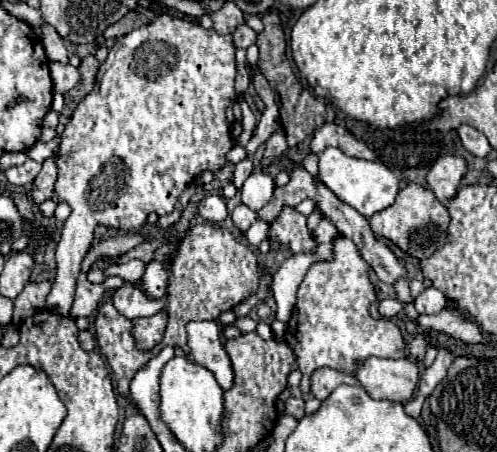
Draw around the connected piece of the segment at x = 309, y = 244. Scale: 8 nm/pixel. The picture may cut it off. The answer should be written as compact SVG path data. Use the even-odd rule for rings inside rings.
M282 206L276 220L270 222L268 238L272 242L278 242L278 244L290 248L292 254L316 252L316 248L318 248L316 238L312 236L312 232L306 226L306 216L290 206Z

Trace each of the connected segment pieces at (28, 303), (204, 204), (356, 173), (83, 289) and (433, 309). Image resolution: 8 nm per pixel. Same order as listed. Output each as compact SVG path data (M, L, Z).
M28 282L24 286L24 290L20 292L20 296L14 298L14 314L12 314L12 324L20 324L24 322L28 316L40 312L46 308L46 296L52 288L52 282Z
M216 194L204 196L204 198L198 202L198 214L200 214L206 222L212 222L212 224L222 222L222 220L228 216L224 198L222 198L222 196L216 196Z
M326 148L320 154L318 176L342 202L350 204L366 218L388 208L396 200L396 194L398 194L398 178L382 162L350 158L338 148Z
M81 272L80 278L78 278L74 306L72 306L72 316L74 318L90 316L98 308L98 304L102 302L102 298L108 290L120 288L124 284L126 284L124 278L106 278L102 284L90 284L87 280L87 273Z
M426 288L416 300L414 300L414 306L418 310L418 314L436 314L446 308L448 300L446 296L438 290L438 288Z

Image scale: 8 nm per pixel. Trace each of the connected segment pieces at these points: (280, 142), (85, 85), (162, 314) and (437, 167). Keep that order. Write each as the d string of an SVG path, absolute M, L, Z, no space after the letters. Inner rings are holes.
M276 130L268 140L266 140L266 148L264 148L264 158L262 164L270 166L276 158L280 158L286 152L288 144L286 144L286 134L284 130Z
M86 56L86 58L82 58L82 62L80 62L80 66L78 66L78 70L80 70L80 90L82 92L90 92L92 88L94 88L94 82L96 82L96 72L98 72L98 60L94 58L94 56Z
M160 310L150 318L134 318L132 324L134 324L132 334L136 340L136 348L142 352L148 352L162 340L164 328L168 324L168 314L166 310Z
M442 156L430 168L426 180L430 190L442 204L448 204L456 192L462 176L468 170L468 162L462 156Z

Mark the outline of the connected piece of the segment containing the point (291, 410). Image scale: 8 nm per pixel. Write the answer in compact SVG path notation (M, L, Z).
M290 396L284 404L286 404L286 414L296 416L298 420L304 416L304 400L302 400L302 398L294 398L294 396Z

